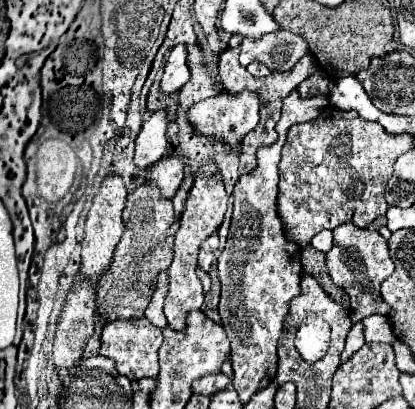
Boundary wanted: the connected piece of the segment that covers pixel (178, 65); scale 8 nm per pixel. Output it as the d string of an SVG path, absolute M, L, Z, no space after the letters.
M176 45L172 49L172 53L170 53L170 59L168 59L166 67L164 67L160 89L164 93L174 93L188 79L190 79L190 69L188 69L188 51L186 51L186 45Z

